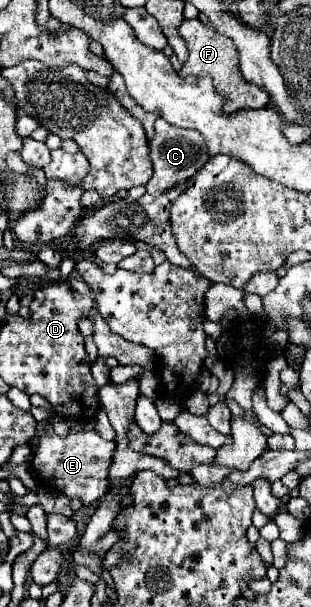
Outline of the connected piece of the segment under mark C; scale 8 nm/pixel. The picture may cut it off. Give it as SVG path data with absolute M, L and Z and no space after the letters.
M156 122L156 134L152 140L148 140L148 146L150 146L150 158L154 164L154 176L150 178L146 188L148 188L148 194L152 196L158 196L160 192L166 192L174 184L180 184L192 178L210 158L206 152L204 140L198 132L172 126L168 122Z

